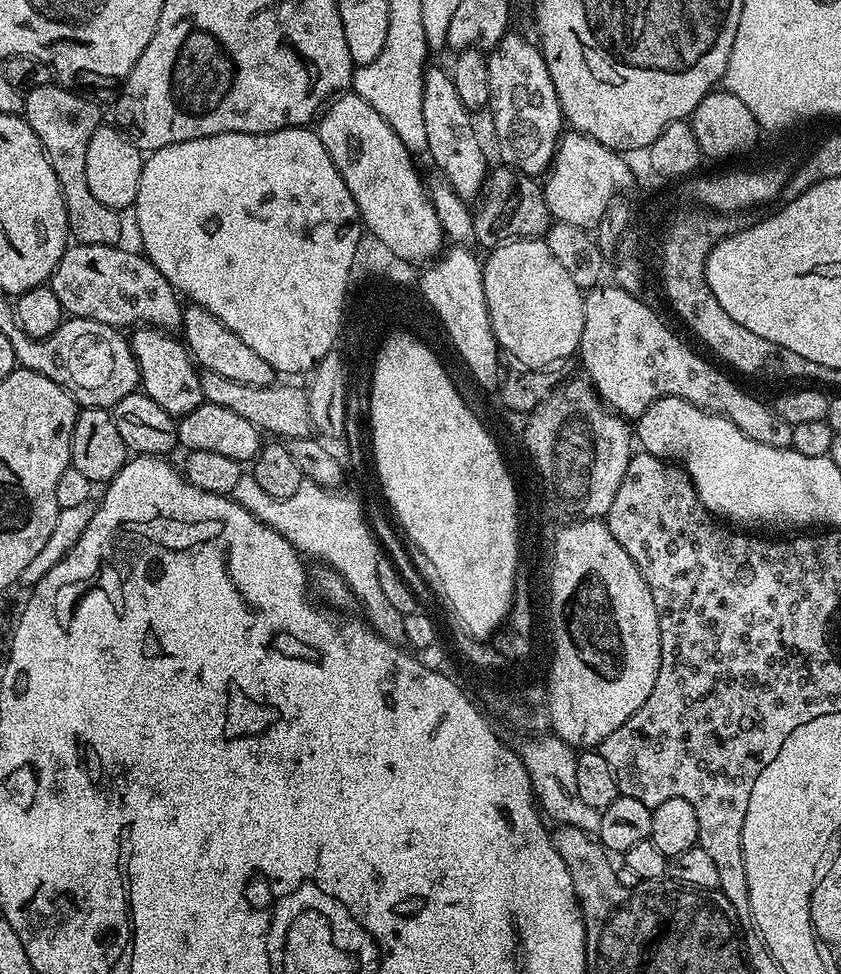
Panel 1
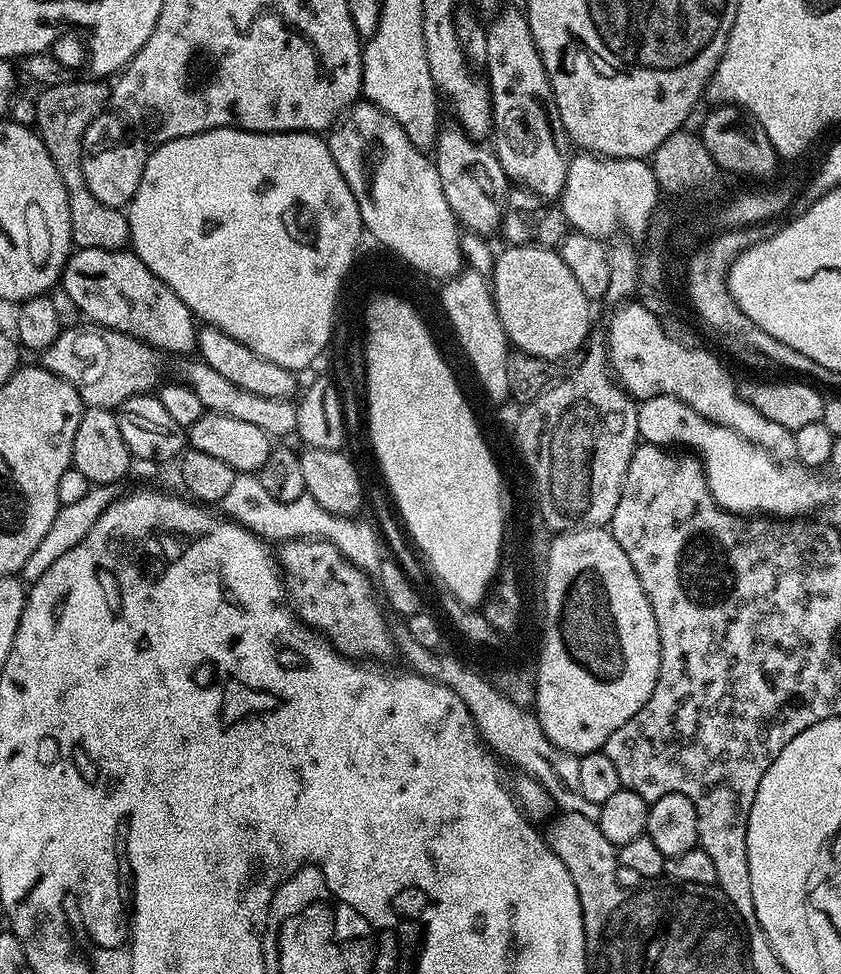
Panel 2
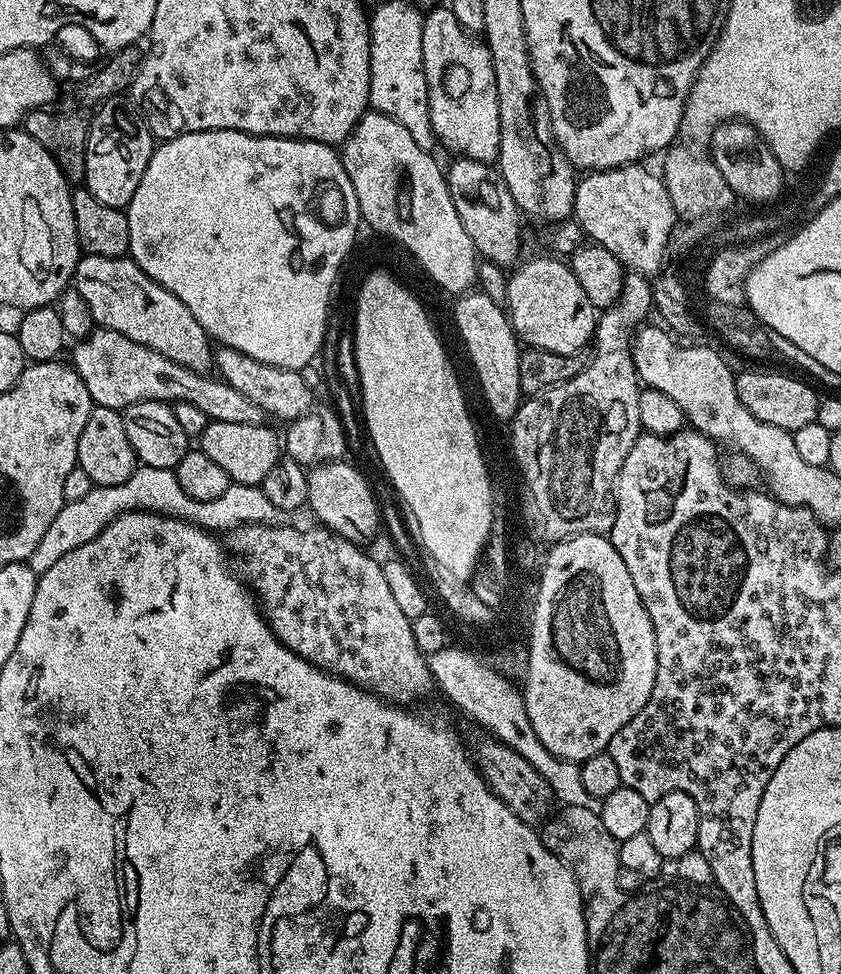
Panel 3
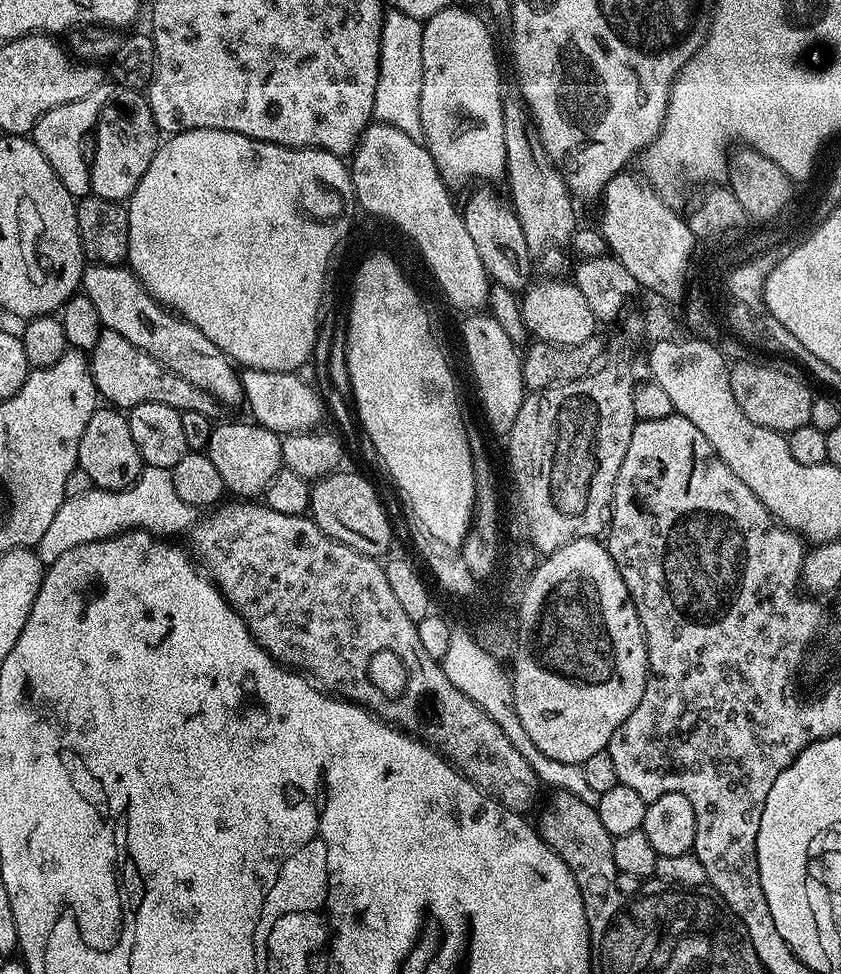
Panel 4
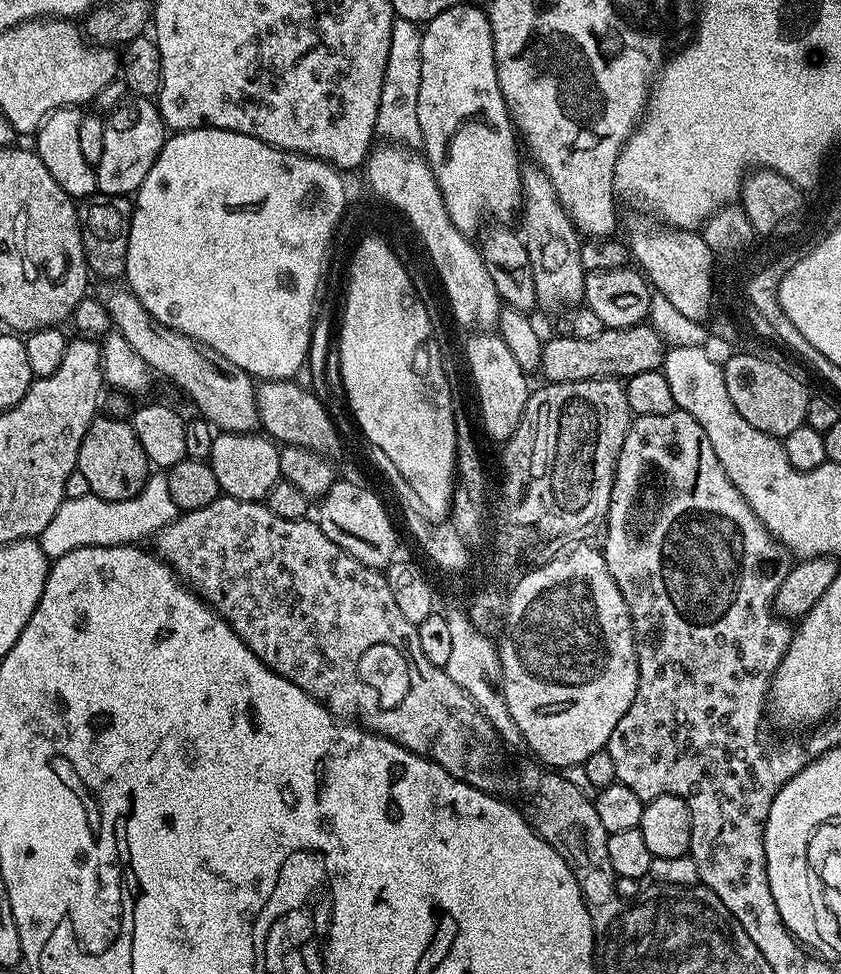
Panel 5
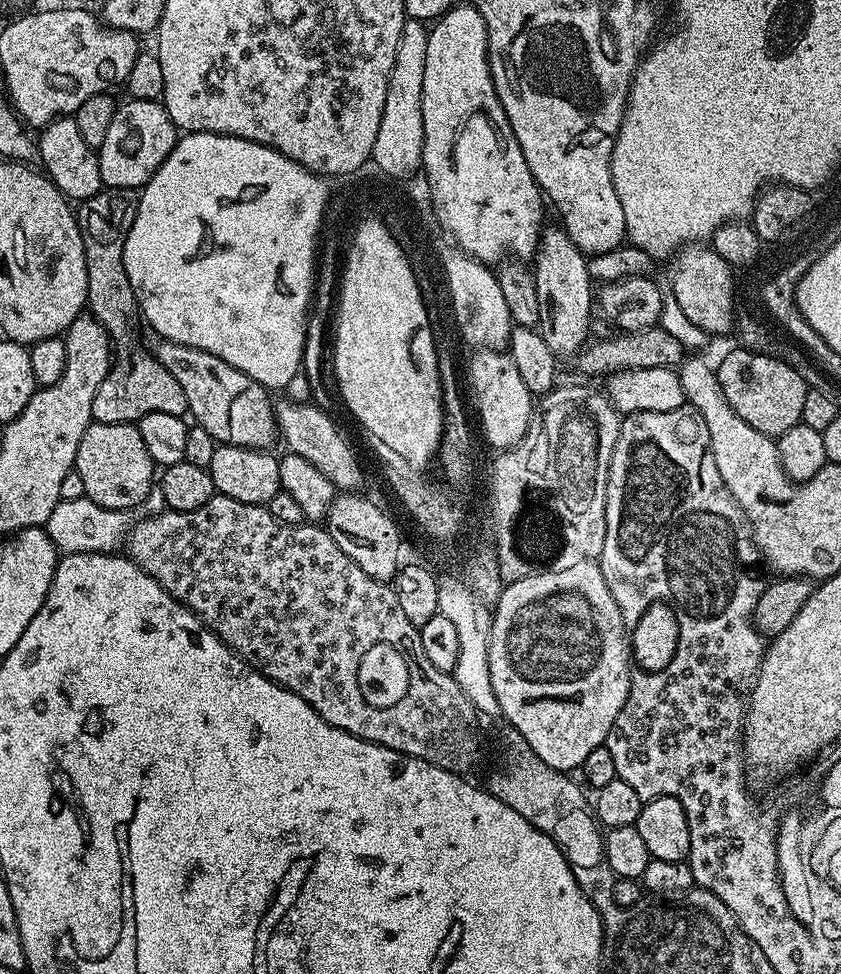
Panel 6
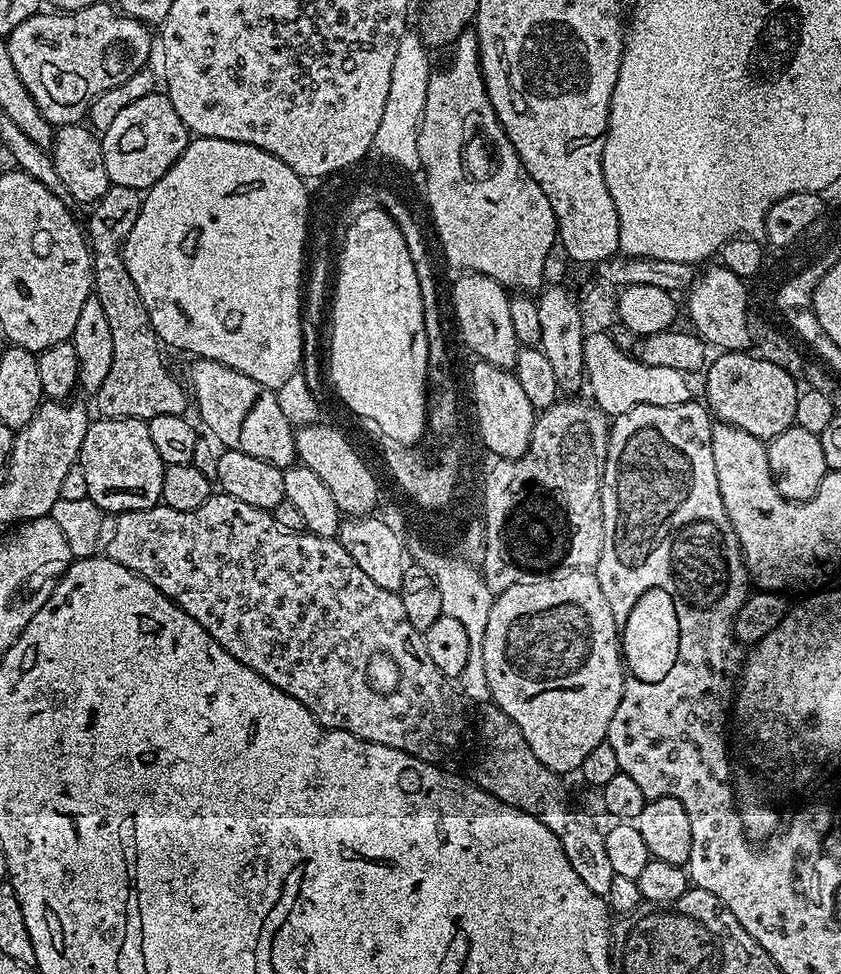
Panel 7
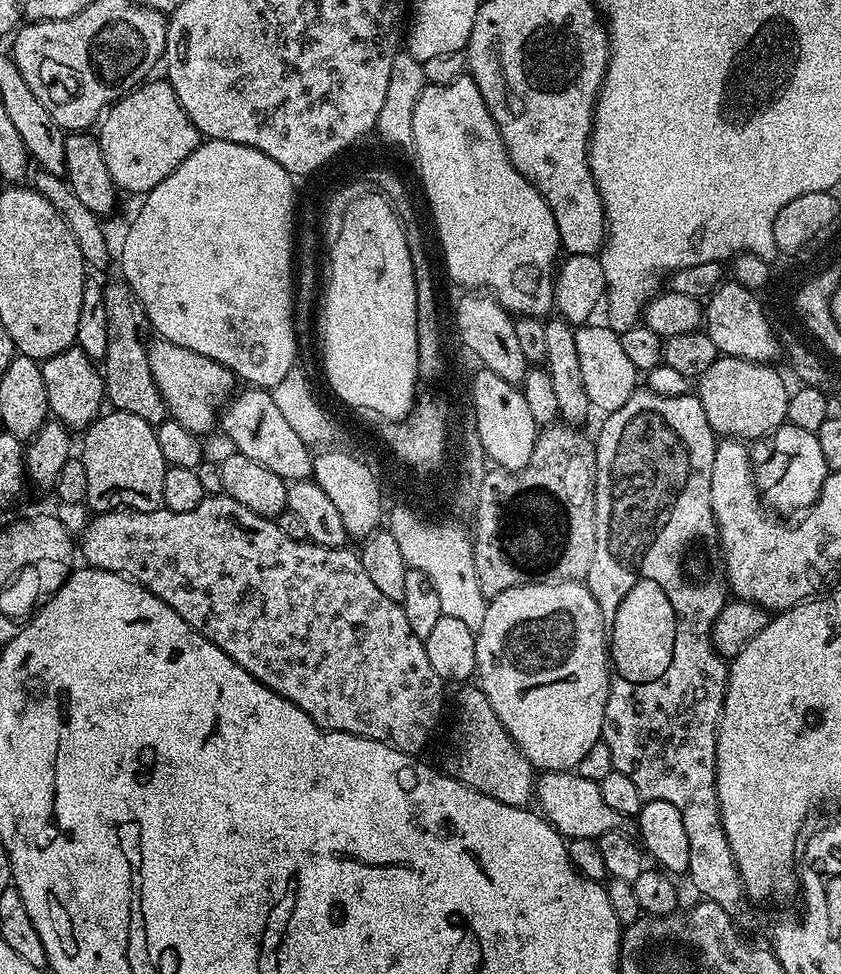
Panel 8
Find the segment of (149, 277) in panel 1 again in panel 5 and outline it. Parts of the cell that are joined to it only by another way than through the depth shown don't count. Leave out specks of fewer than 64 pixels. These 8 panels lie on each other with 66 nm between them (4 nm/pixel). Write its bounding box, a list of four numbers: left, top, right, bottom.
[98,282,260,432]

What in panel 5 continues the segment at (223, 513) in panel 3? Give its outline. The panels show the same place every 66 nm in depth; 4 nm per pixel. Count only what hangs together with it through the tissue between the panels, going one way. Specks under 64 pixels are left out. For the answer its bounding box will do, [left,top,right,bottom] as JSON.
[38,474,177,561]

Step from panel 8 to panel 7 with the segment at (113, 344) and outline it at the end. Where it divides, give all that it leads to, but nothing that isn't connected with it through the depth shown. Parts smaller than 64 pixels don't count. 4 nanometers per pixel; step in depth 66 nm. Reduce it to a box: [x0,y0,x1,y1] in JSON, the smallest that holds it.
[86,183,190,421]

